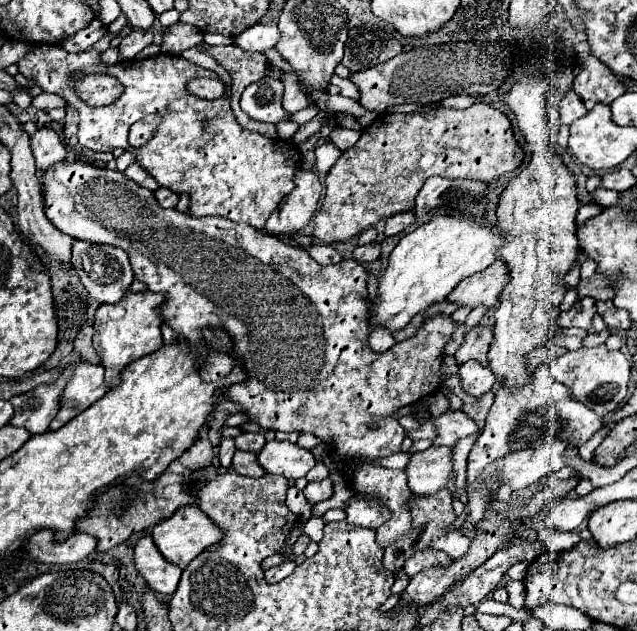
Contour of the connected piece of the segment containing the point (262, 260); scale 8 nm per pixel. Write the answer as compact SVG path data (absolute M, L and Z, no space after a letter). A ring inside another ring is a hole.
M62 161L58 163L58 167L50 167L50 171L44 171L42 175L42 183L46 183L46 217L50 217L50 223L54 223L54 227L58 227L62 233L74 237L74 239L84 239L90 243L98 243L98 245L114 245L120 247L124 251L128 251L130 263L132 263L132 271L136 275L136 279L144 281L148 285L150 291L154 293L162 293L164 301L160 303L160 311L164 317L164 323L168 323L178 337L188 339L194 347L198 347L200 341L200 329L208 327L208 329L224 329L230 333L232 341L234 341L234 353L238 357L242 357L246 373L248 373L248 381L244 383L236 383L232 387L228 387L222 395L238 405L242 405L242 411L248 413L256 423L260 423L264 429L274 429L274 431L296 431L296 433L312 433L316 437L320 437L324 443L328 443L340 457L344 459L352 459L352 457L386 457L392 453L398 453L404 441L404 429L400 427L400 423L392 417L392 413L404 405L416 403L420 399L424 399L426 395L434 393L440 387L440 363L444 359L444 345L452 339L452 333L456 329L456 323L450 319L450 315L436 315L428 321L424 321L424 327L418 331L416 337L396 343L390 351L386 353L374 353L368 347L368 335L370 335L370 327L368 327L368 291L366 291L366 269L356 263L354 259L350 261L340 261L336 265L318 265L304 249L288 245L286 241L282 241L280 237L268 235L264 231L258 231L254 227L250 227L248 223L234 223L228 221L224 217L190 217L186 213L180 213L176 209L162 209L154 197L152 191L136 185L132 179L128 179L124 173L114 171L114 169L102 169L102 167L94 167L90 163L82 163L82 161ZM370 423L378 423L376 429L370 429Z

